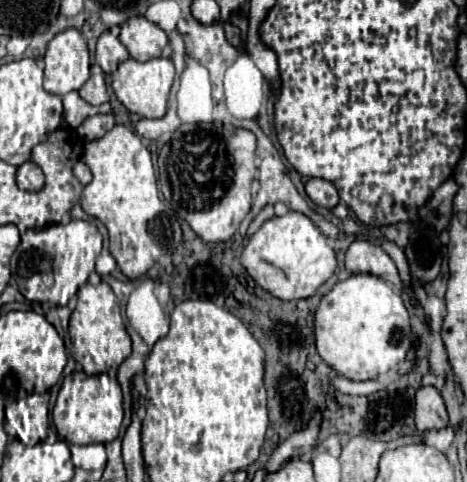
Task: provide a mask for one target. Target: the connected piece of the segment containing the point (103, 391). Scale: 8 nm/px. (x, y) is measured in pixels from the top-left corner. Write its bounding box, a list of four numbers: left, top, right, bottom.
[52,372,124,444]

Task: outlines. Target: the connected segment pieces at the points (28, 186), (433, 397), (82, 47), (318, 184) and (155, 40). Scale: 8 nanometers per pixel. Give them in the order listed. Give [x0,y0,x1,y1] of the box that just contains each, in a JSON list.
[[16,160,44,192],[416,386,448,432],[44,28,90,96],[306,178,340,208],[120,16,168,62]]

